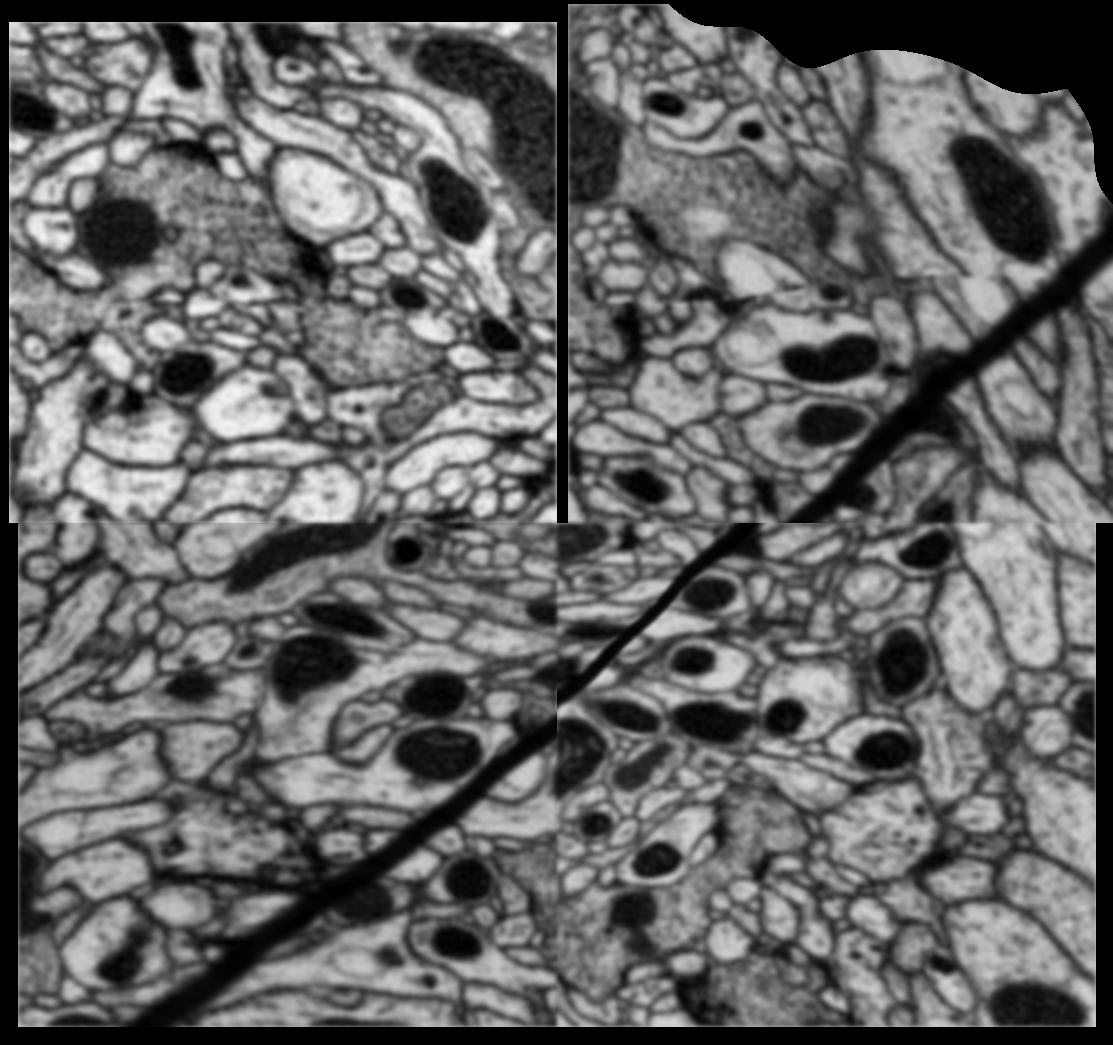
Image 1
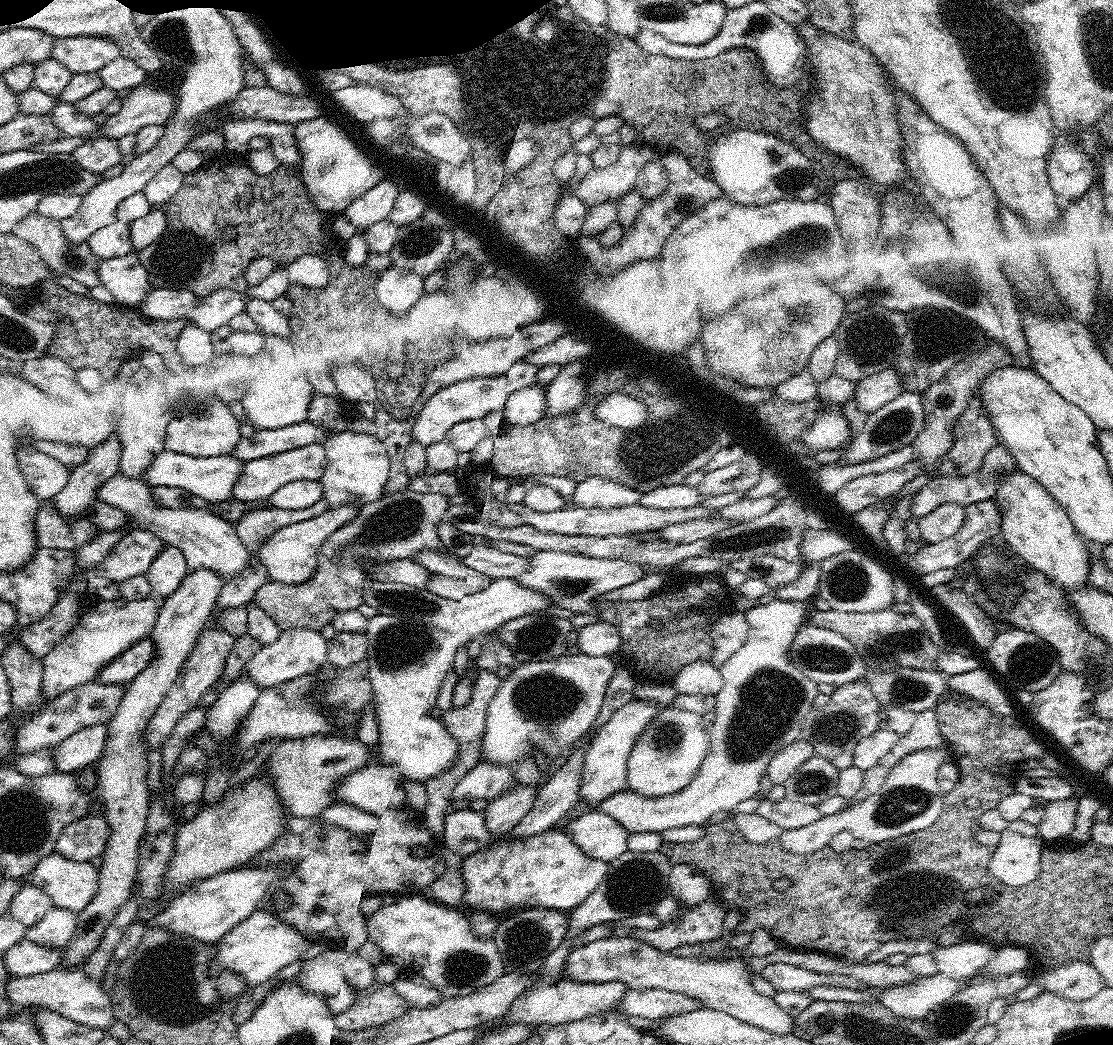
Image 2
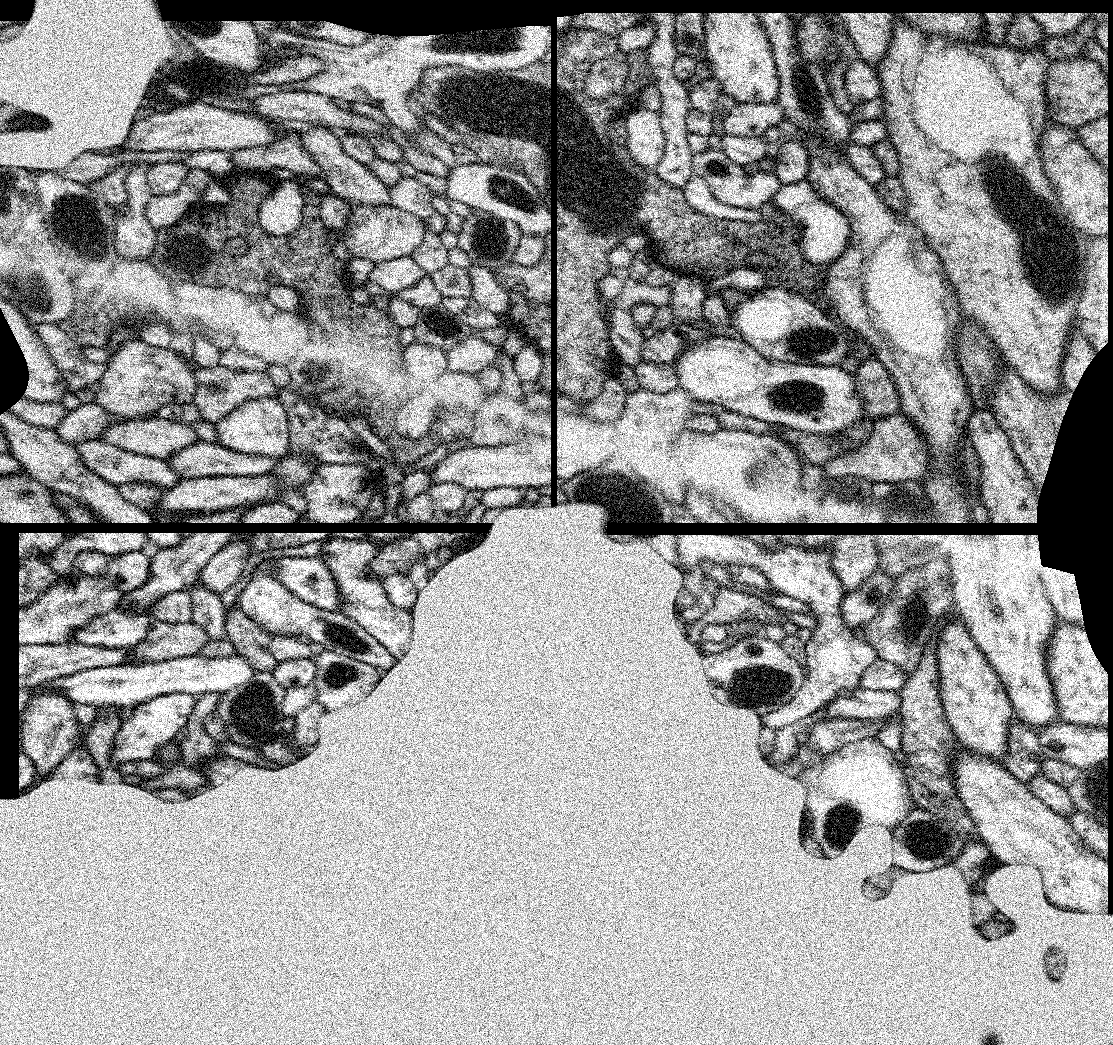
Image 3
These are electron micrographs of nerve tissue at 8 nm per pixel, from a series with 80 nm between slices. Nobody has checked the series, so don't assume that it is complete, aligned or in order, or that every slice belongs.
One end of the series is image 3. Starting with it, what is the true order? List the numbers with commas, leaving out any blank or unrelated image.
3, 2, 1

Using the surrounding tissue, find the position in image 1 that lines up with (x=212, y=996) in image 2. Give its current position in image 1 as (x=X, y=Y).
(x=43, y=907)

